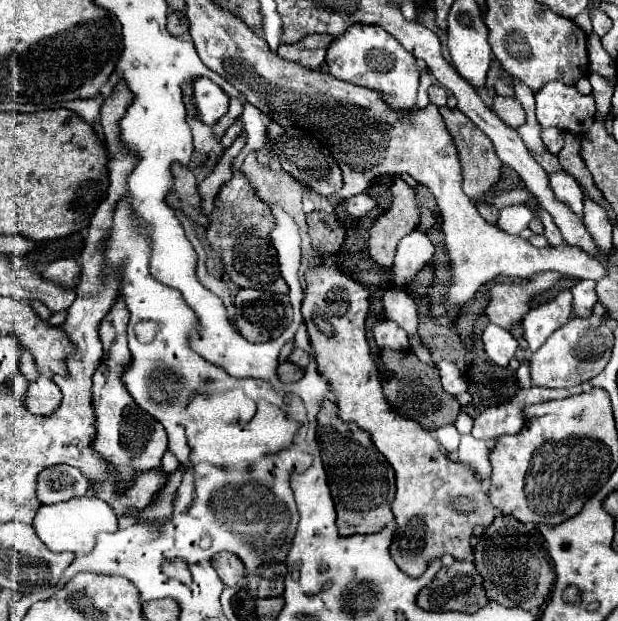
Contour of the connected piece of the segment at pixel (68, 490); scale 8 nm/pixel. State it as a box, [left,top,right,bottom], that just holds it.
[36,463,88,503]

